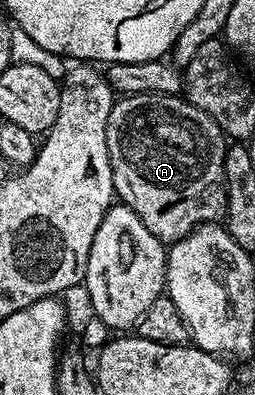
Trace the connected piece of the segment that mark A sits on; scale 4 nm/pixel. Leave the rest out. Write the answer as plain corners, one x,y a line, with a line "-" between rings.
144,92
143,94
121,96
114,99
113,109
107,118
107,138
105,141
107,142
107,154
111,158
111,178
113,179
113,191
116,199
131,210
135,210
135,214
139,214
139,222
143,222
143,226
147,226
147,230
151,230
151,234
155,234
155,238
159,238
162,244
166,246
174,244
177,240
182,240
187,234
191,234
196,228
200,228
202,224
212,224
224,217
227,137
210,116
203,114
203,110
191,106
188,100
181,96
164,96
158,92

